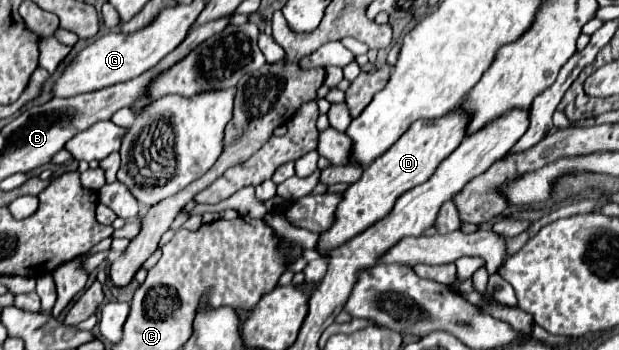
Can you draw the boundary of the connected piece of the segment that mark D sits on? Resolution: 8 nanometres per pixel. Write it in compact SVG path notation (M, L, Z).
M455 109L441 121L417 121L417 125L413 125L413 129L405 133L405 137L399 137L397 145L393 145L393 149L389 149L385 157L377 159L373 165L369 165L369 169L363 169L361 179L349 185L349 189L343 193L343 201L335 211L333 225L319 235L317 253L327 259L329 251L341 247L367 227L383 219L393 209L397 197L427 181L435 173L437 165L463 141L463 137L465 117L461 117L461 109Z

